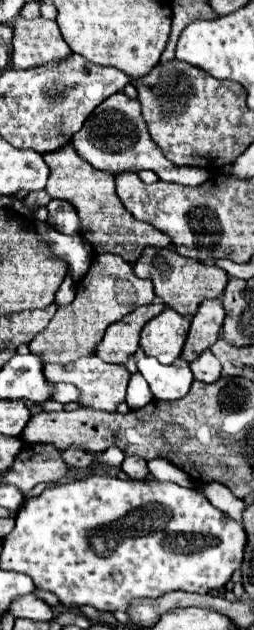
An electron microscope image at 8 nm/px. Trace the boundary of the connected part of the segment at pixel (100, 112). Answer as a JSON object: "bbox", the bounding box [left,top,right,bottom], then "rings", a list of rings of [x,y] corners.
{"bbox":[71,92,209,186],"rings":[[[117,92],[109,96],[103,104],[99,104],[99,108],[93,110],[91,116],[85,120],[83,128],[71,138],[71,144],[85,162],[89,162],[93,168],[111,176],[125,174],[125,172],[153,170],[161,180],[179,182],[185,186],[199,186],[209,178],[209,172],[205,168],[175,166],[173,162],[169,162],[163,156],[161,148],[149,136],[147,124],[141,116],[139,102],[127,98],[123,92]]]}

